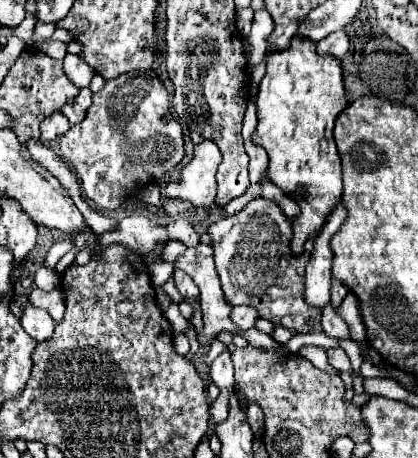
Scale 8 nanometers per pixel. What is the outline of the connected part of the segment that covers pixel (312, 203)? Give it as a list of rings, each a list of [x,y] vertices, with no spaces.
[[[294,37],[288,51],[268,53],[266,59],[268,59],[268,69],[264,79],[260,81],[260,91],[256,101],[258,125],[252,133],[252,141],[254,145],[264,147],[270,157],[268,179],[274,185],[278,185],[284,191],[284,195],[296,199],[296,203],[300,205],[300,213],[292,219],[294,237],[290,241],[290,251],[294,257],[298,257],[304,253],[304,243],[310,237],[316,237],[320,233],[328,215],[334,211],[334,207],[340,203],[340,197],[342,197],[342,169],[340,169],[340,157],[336,151],[332,129],[334,129],[336,117],[348,105],[348,99],[344,93],[342,69],[338,59],[320,57],[316,53],[316,43],[308,43],[308,39]]]

